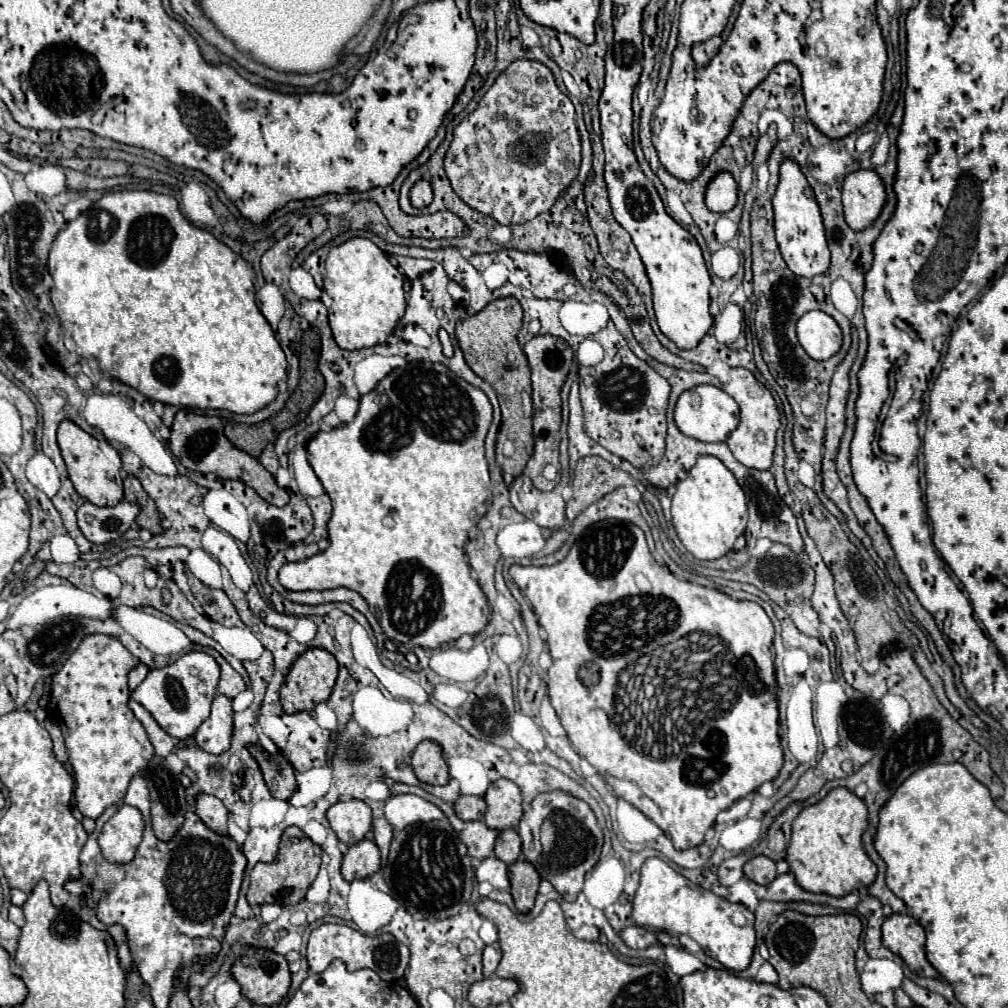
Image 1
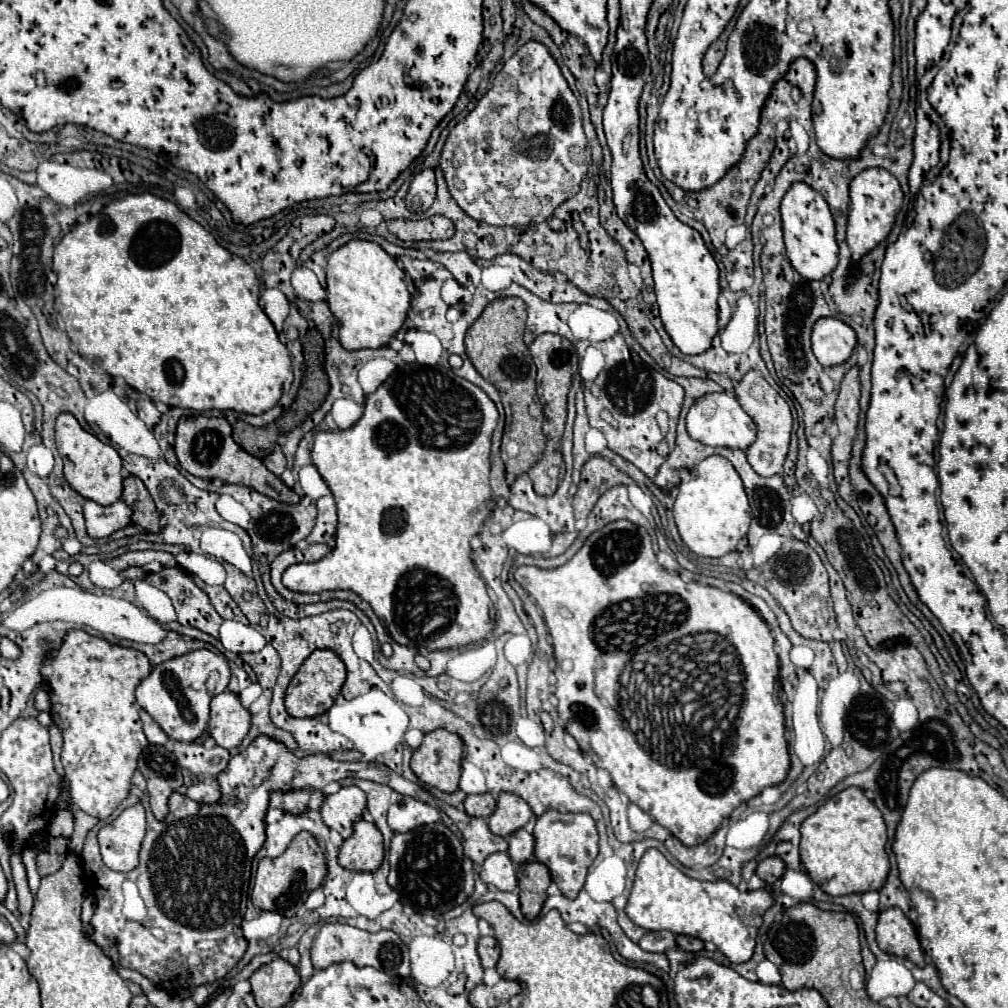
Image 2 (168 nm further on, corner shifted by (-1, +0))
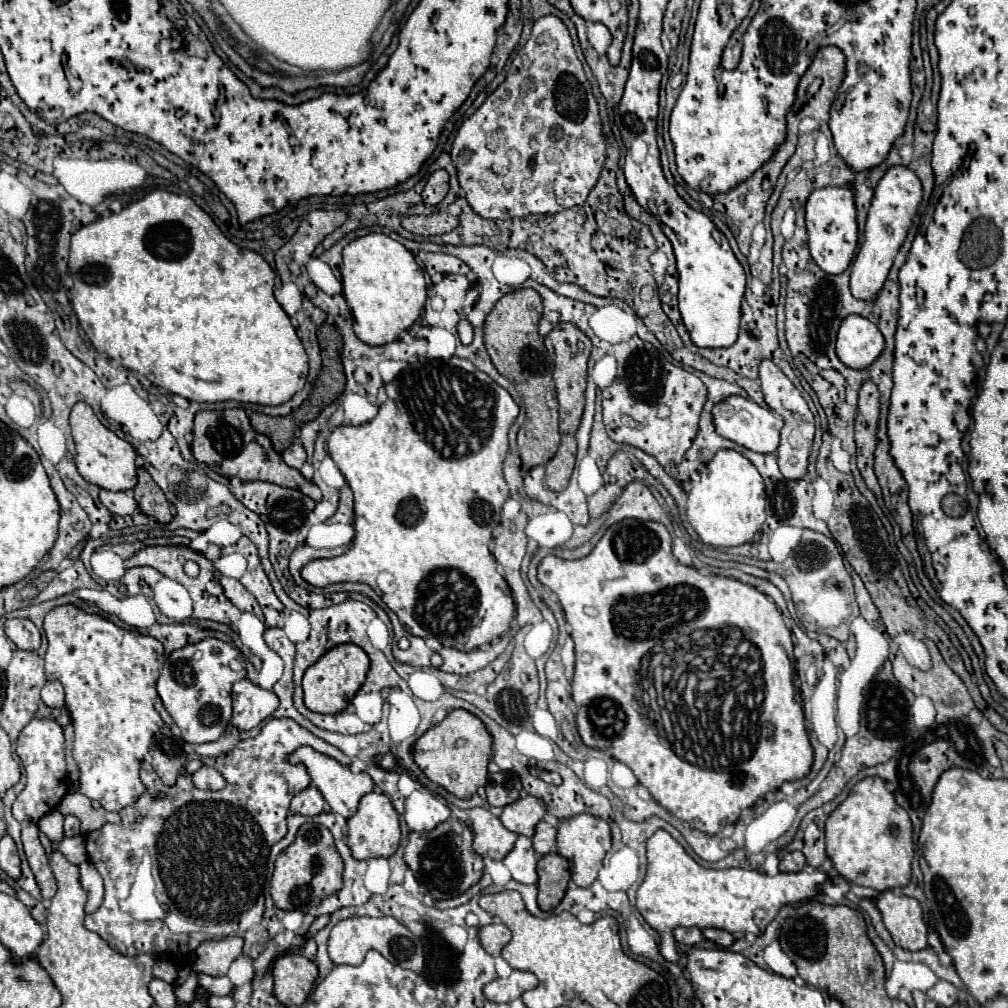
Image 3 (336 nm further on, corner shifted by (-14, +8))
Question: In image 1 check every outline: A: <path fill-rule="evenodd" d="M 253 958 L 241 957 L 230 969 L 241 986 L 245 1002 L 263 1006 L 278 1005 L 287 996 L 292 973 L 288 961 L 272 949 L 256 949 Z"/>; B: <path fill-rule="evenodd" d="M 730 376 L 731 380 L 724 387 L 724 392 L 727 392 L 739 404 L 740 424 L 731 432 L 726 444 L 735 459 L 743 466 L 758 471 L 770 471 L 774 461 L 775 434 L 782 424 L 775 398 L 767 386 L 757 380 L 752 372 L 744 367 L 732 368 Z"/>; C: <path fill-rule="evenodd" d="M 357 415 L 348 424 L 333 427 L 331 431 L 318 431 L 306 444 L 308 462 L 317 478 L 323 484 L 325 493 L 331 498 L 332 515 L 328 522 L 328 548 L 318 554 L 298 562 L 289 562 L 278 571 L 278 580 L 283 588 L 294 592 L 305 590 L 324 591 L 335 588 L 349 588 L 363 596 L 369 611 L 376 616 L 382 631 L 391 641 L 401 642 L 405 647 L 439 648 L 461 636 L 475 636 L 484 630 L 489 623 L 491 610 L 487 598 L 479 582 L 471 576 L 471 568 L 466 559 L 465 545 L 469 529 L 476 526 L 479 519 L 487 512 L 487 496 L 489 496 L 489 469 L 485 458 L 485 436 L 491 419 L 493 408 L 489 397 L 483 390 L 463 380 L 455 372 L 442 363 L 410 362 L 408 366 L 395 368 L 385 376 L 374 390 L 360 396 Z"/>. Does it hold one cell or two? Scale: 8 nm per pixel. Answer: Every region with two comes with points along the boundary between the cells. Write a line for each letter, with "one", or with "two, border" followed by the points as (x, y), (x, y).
A: one
B: one
C: one

